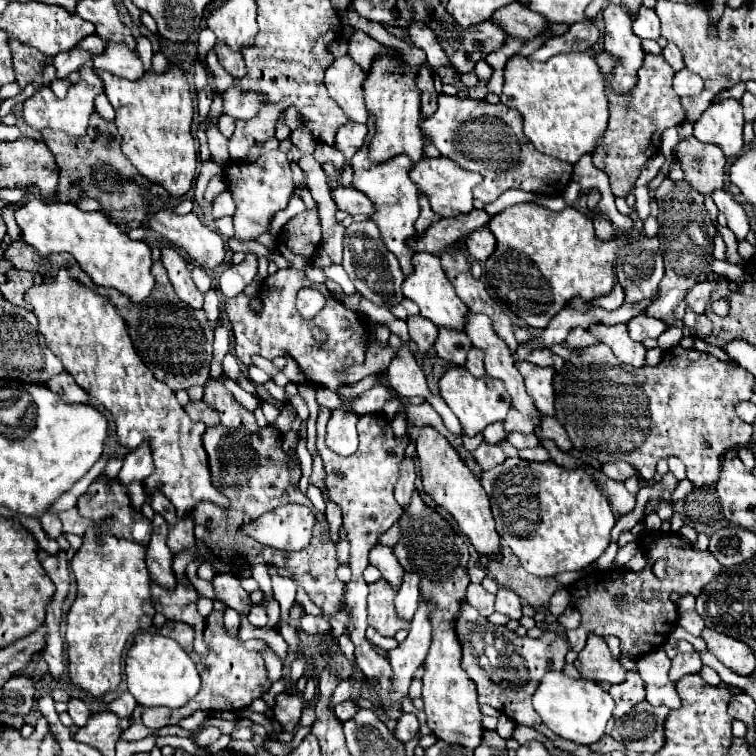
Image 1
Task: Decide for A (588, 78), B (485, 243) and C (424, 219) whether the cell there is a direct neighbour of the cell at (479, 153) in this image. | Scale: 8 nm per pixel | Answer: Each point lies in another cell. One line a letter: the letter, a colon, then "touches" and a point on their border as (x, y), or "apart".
A: touches (529, 139)
B: apart
C: apart

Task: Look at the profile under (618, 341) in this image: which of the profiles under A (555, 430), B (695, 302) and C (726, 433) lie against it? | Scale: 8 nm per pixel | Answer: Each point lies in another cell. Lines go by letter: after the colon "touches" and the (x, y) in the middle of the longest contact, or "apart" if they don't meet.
A: apart
B: apart
C: touches (618, 358)

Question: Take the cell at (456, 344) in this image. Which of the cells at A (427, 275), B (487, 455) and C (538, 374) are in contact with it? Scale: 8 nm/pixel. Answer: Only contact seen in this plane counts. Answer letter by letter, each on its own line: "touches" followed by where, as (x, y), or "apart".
A: touches (451, 328)
B: apart
C: apart

